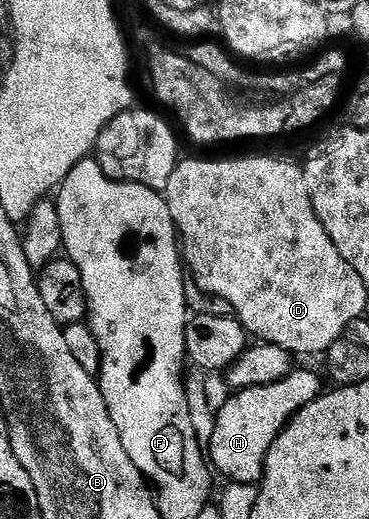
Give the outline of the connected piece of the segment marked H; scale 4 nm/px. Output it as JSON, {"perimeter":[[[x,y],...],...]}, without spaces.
{"perimeter":[[[295,370],[271,386],[243,388],[234,391],[227,406],[217,413],[215,434],[207,445],[207,456],[212,467],[234,484],[254,484],[265,475],[265,459],[279,434],[297,415],[299,409],[315,402],[322,395],[321,380],[313,372]]]}

